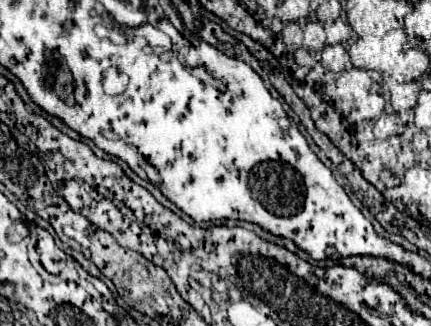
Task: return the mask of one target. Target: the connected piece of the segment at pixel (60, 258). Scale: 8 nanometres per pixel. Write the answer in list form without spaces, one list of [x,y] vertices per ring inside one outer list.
[[[44,229],[39,231],[37,251],[40,254],[43,267],[53,275],[58,275],[61,272],[61,269],[58,269],[58,263],[66,262],[70,259],[64,251],[57,247],[53,237]]]

